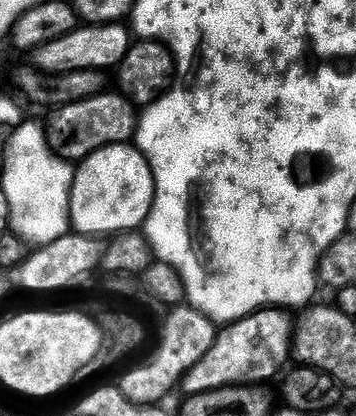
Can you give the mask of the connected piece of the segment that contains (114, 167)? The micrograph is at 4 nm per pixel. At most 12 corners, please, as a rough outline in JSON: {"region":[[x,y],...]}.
{"region":[[127,143],[77,166],[70,219],[82,235],[145,226],[154,172]]}

